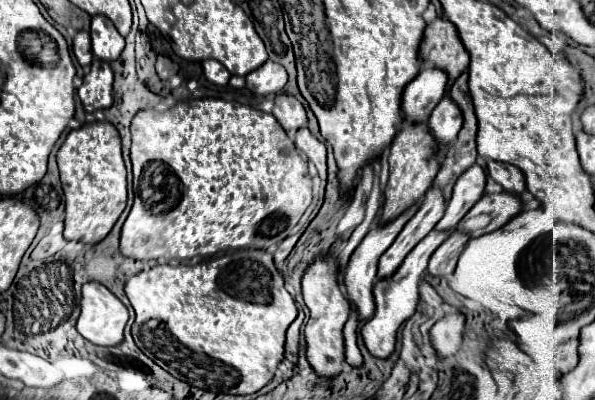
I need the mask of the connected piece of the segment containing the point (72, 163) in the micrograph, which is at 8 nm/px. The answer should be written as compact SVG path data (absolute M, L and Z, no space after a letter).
M111 123L83 125L67 133L67 139L57 153L61 185L65 195L65 231L67 241L81 241L87 245L99 243L127 203L125 163L121 157L121 137Z

